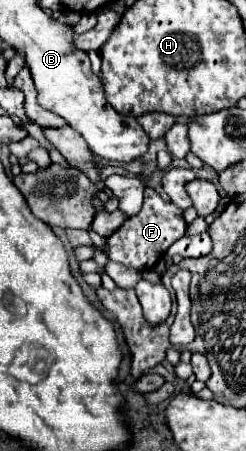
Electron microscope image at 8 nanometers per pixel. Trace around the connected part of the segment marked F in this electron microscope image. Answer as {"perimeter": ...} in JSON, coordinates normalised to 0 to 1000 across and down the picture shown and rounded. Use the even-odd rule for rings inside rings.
{"perimeter":[[[606,419],[606,432],[589,428],[589,450],[581,463],[524,481],[484,508],[467,508],[427,534],[427,565],[467,579],[492,583],[508,592],[541,592],[557,601],[606,601],[638,588],[638,579],[663,570],[663,561],[752,521],[752,486],[744,486],[744,468],[728,459],[711,459],[703,450],[663,446],[622,419]]]}

